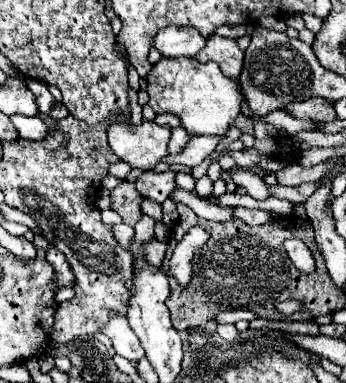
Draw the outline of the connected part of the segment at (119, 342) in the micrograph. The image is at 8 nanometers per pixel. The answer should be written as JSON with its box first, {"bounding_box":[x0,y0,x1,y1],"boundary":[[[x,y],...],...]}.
{"bounding_box":[102,316,145,364],"boundary":[[[112,316],[112,320],[102,328],[102,332],[112,340],[112,346],[118,356],[122,356],[134,364],[145,356],[145,351],[140,346],[140,340],[130,330],[130,324],[126,318]]]}

